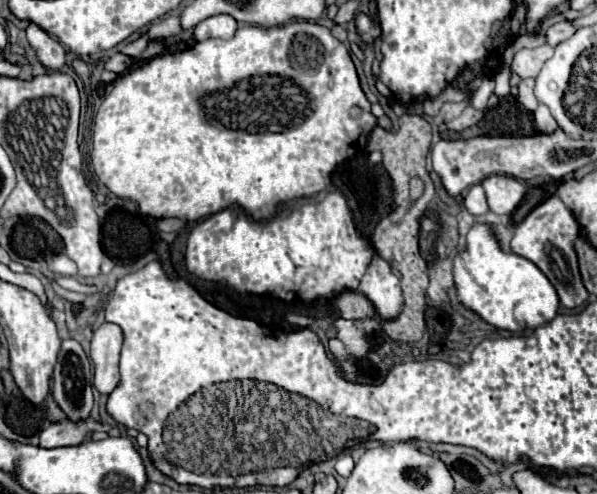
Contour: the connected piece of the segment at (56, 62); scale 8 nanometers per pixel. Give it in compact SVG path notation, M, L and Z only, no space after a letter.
M27 24L27 40L35 48L37 58L49 70L59 70L65 64L65 50L57 38L47 34L39 24Z

